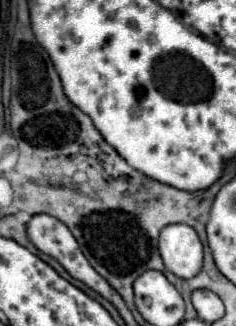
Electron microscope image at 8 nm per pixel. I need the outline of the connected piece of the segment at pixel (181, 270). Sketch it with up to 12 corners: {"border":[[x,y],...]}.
{"border":[[188,224],[160,232],[166,270],[192,278],[202,270],[202,242]]}

